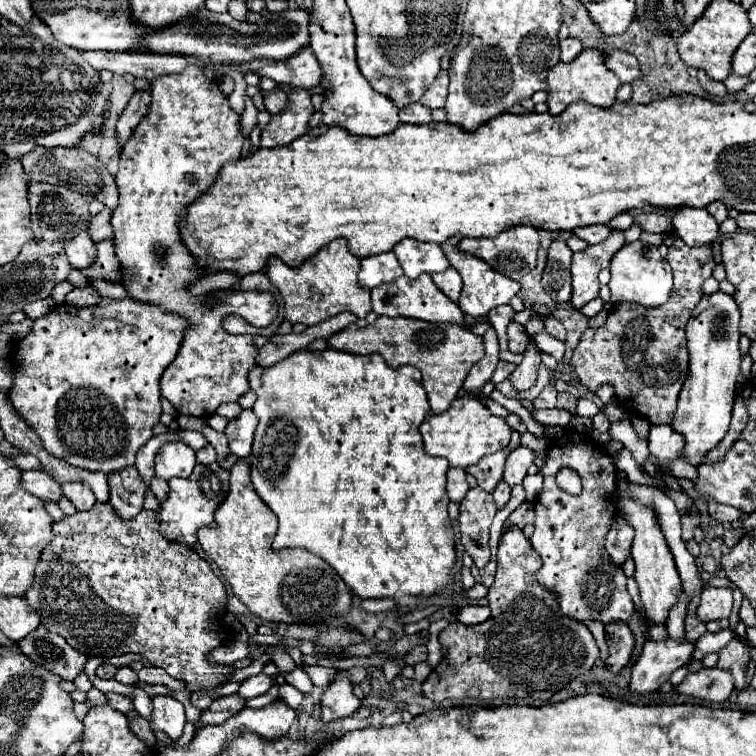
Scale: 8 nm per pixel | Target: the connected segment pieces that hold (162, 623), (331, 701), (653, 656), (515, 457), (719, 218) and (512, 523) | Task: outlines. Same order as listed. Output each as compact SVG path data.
M96 503L86 513L56 521L52 525L54 539L42 551L34 583L24 597L48 631L58 633L84 655L142 655L150 665L162 667L170 677L180 679L190 693L210 691L230 681L234 673L234 665L212 663L208 659L216 647L230 643L234 637L220 613L228 605L228 595L210 565L192 547L164 539L158 525L158 511L144 509L134 519L124 521L118 519L108 503Z
M336 669L332 683L322 695L322 721L324 723L350 717L360 707L360 699L352 693L352 689L354 685L348 677L348 671Z
M672 637L664 641L646 641L644 649L632 667L630 689L638 693L652 693L668 681L668 677L682 665L692 661L696 645L686 637L674 641Z
M518 447L514 449L510 455L508 455L508 461L506 461L506 469L504 469L504 481L514 487L514 485L520 485L522 479L526 477L526 471L528 467L534 463L534 451L530 451L528 447Z
M720 201L710 203L706 209L708 209L708 213L716 219L716 223L722 223L722 221L728 217L728 209L726 209L724 203L720 203Z
M524 501L504 523L504 527L524 527L528 523L534 523L534 505L530 501Z

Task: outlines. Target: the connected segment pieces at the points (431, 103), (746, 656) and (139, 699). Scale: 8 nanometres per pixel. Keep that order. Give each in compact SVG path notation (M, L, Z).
M440 71L440 75L434 79L434 83L420 97L420 103L430 109L444 107L446 95L448 95L448 71Z
M732 639L724 649L720 649L718 665L722 669L728 669L734 675L736 689L744 689L744 677L746 677L748 661L750 661L750 651L738 639Z
M136 689L136 697L134 697L134 709L138 711L138 715L142 715L144 719L150 721L152 709L150 709L150 699L144 695L144 691Z

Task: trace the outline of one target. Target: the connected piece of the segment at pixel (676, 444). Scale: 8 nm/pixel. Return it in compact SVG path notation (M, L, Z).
M652 425L648 441L650 441L650 453L662 463L664 469L670 461L680 459L684 437L676 433L670 425Z

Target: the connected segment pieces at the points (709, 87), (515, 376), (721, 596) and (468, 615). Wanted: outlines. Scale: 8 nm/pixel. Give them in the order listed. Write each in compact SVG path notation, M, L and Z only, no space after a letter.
M698 71L698 81L700 81L700 85L702 85L710 95L716 95L716 97L724 97L724 95L726 95L724 83L710 79L704 71Z
M528 343L526 351L524 351L524 359L520 365L516 365L514 373L512 373L512 383L516 389L520 391L526 391L534 385L536 381L536 371L538 371L538 365L540 365L540 351L536 349L534 343Z
M706 587L702 591L702 601L698 607L698 617L704 617L704 623L724 619L732 611L732 591L728 587Z
M462 607L456 615L458 623L464 625L478 625L490 617L490 607Z

